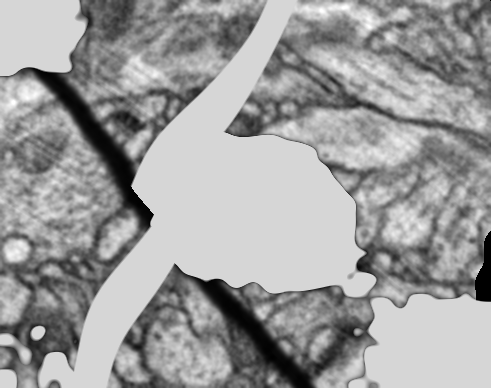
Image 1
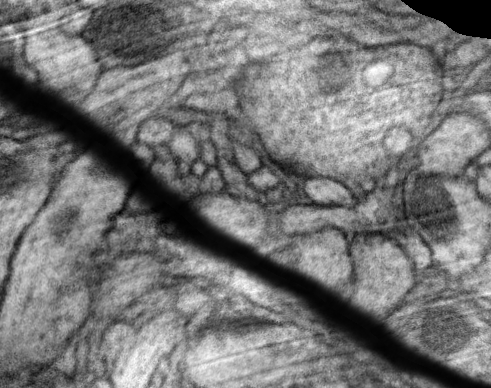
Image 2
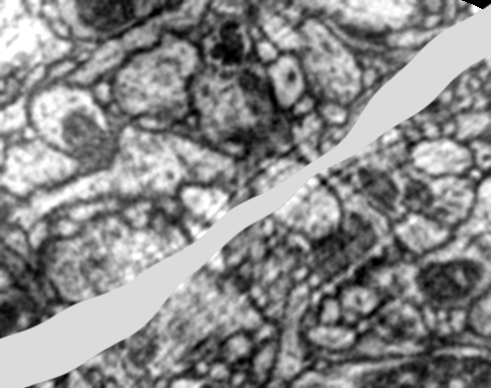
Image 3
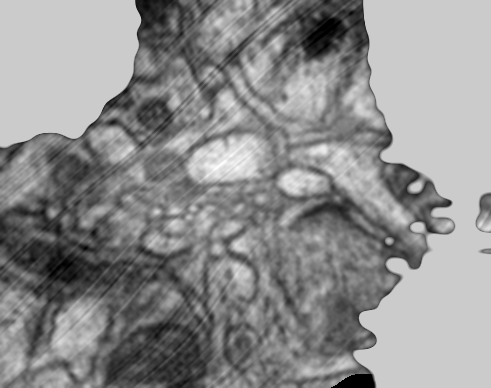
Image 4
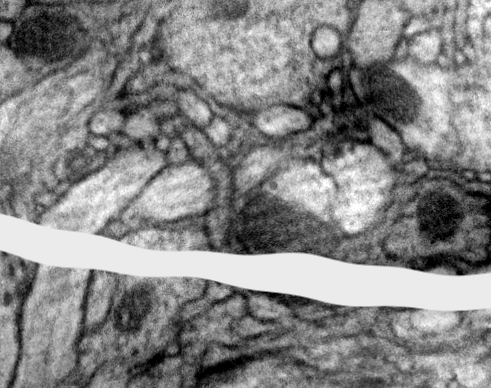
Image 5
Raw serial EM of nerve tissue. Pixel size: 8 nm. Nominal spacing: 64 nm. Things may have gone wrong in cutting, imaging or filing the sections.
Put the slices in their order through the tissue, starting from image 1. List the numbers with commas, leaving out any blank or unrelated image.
1, 5, 2, 3, 4

